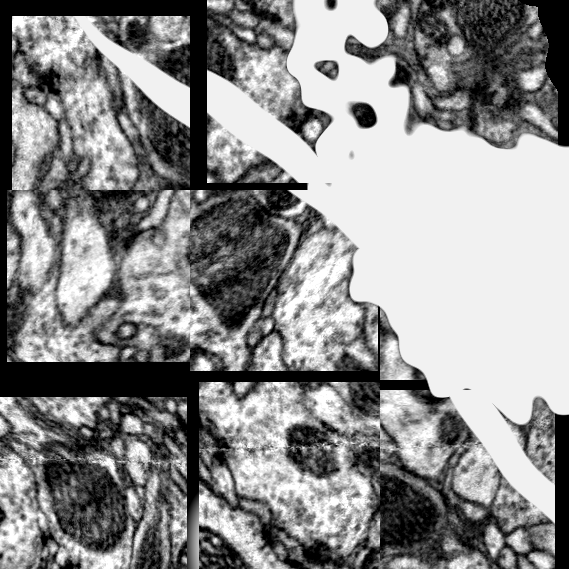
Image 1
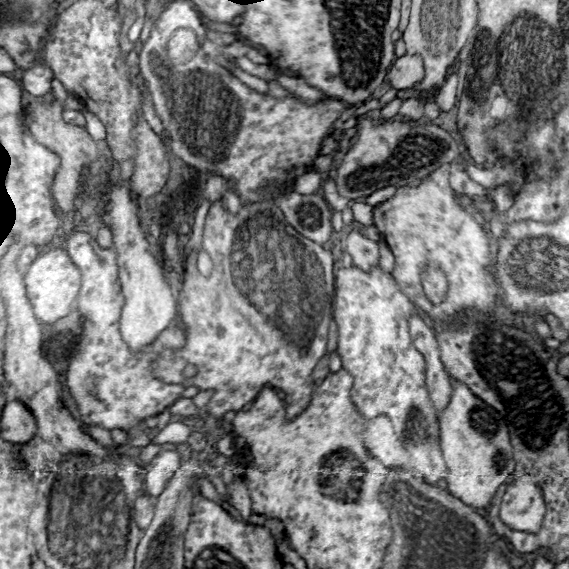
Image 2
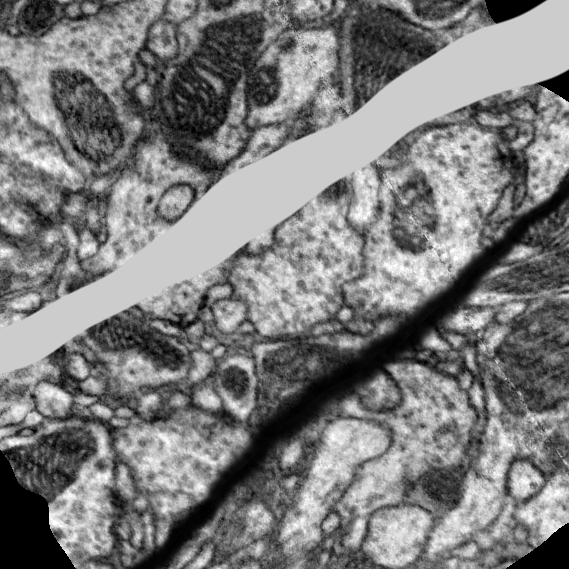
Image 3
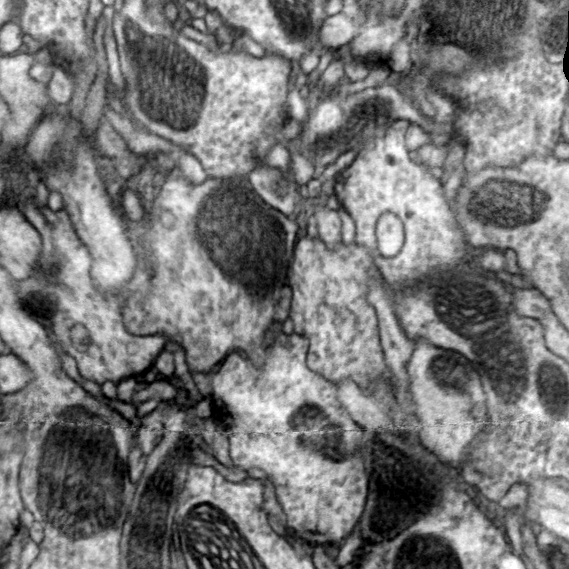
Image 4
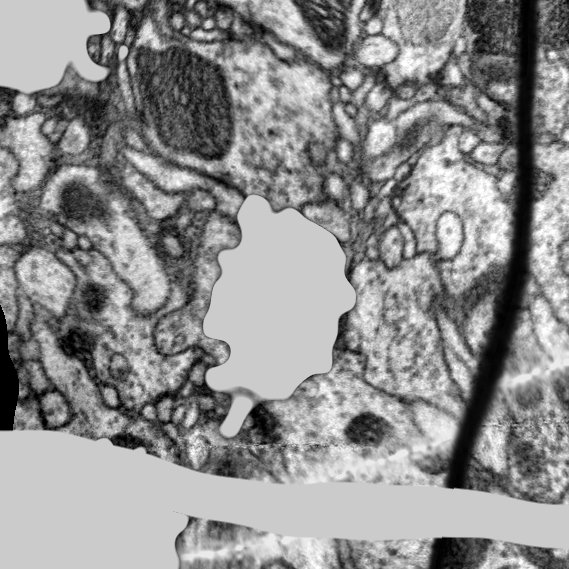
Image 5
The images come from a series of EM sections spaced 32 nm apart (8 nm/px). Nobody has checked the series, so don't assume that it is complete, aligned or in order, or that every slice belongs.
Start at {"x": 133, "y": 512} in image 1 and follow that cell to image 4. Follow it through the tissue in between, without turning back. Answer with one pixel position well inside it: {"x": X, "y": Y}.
{"x": 137, "y": 461}

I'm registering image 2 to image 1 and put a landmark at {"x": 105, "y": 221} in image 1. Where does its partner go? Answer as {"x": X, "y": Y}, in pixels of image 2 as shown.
{"x": 155, "y": 252}

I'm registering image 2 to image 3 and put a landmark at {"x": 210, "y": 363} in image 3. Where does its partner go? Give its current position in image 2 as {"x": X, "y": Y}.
{"x": 332, "y": 206}

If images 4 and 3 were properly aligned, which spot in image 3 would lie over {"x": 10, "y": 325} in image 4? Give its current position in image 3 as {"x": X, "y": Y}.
{"x": 484, "y": 508}

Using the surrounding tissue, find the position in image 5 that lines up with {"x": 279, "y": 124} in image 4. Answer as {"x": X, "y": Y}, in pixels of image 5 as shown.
{"x": 327, "y": 147}

